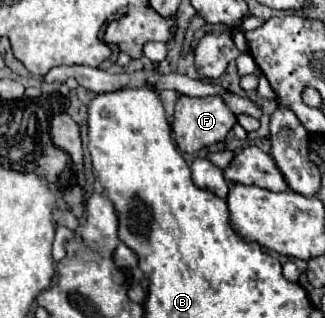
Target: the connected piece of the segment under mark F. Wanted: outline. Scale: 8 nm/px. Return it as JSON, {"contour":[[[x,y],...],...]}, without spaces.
{"contour":[[[180,96],[174,110],[172,130],[176,146],[186,154],[196,154],[198,150],[216,144],[226,138],[228,130],[234,126],[236,116],[228,110],[224,100],[220,96],[206,96],[206,98],[192,98],[192,96]]]}

